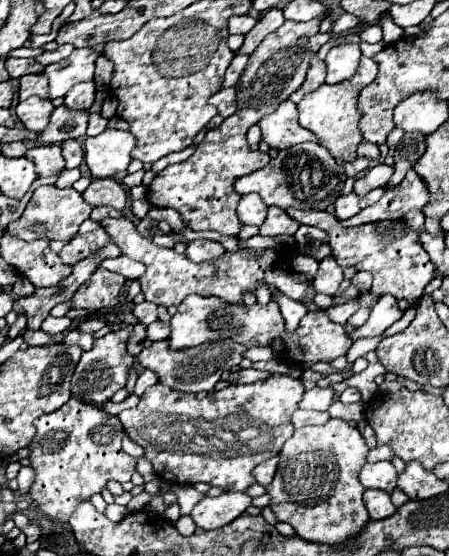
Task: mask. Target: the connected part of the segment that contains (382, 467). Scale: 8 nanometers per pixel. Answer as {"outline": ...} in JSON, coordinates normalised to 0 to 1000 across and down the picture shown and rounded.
{"outline":[[[842,829],[842,833],[815,833],[802,847],[802,869],[815,879],[846,879],[860,887],[873,887],[882,879],[882,844],[869,829]]]}

